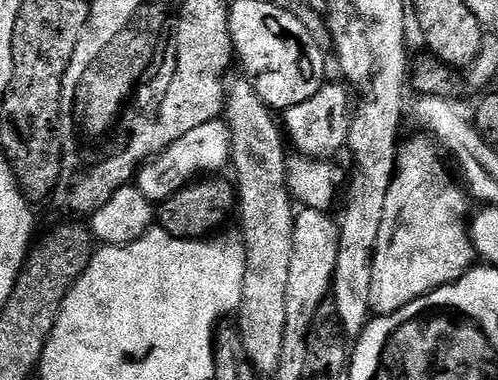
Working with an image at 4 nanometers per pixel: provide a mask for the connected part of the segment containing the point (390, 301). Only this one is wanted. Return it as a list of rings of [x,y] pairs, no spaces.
[[[425,137],[401,143],[388,200],[384,200],[384,220],[380,220],[380,236],[376,240],[370,297],[370,309],[378,316],[394,314],[412,304],[412,300],[460,281],[476,262],[468,229],[471,199],[457,181],[450,179],[435,139]]]

